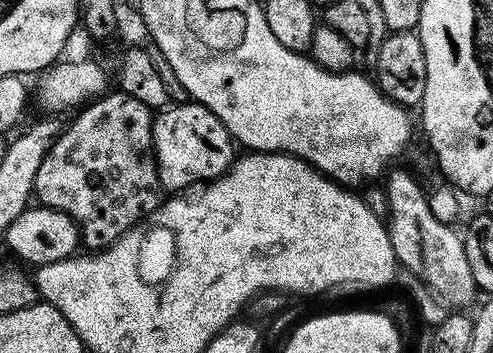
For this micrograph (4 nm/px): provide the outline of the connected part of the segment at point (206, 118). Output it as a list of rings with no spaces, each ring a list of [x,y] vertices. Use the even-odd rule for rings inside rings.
[[[186,102],[179,106],[174,105],[160,111],[153,121],[153,147],[155,161],[159,171],[159,187],[168,193],[179,194],[190,184],[202,185],[204,182],[216,180],[218,176],[227,173],[228,168],[234,163],[237,152],[234,152],[235,142],[232,140],[227,127],[207,107],[194,102]]]

